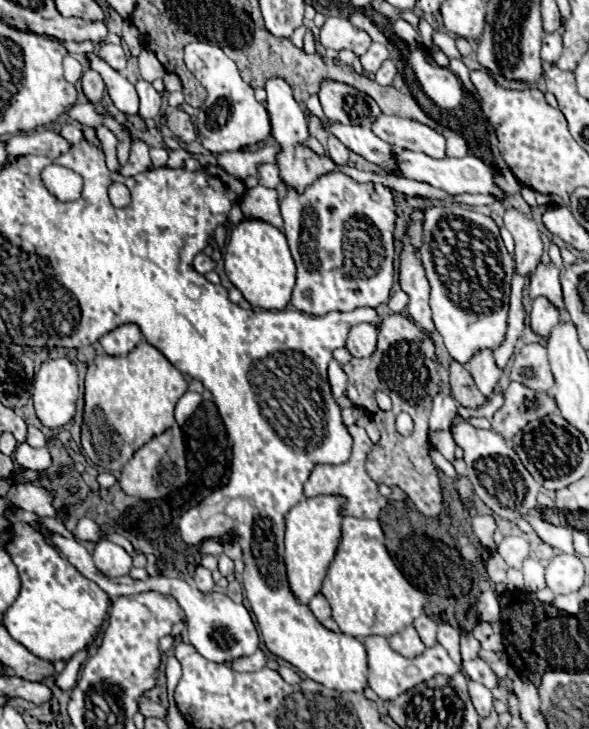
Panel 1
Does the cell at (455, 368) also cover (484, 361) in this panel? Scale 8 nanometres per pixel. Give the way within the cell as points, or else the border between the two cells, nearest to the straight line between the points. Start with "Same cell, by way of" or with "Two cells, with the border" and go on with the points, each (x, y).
Two cells, with the border (466, 365), (468, 371), (470, 372), (470, 375), (472, 375), (473, 380), (476, 382), (476, 387), (487, 398), (489, 398)

